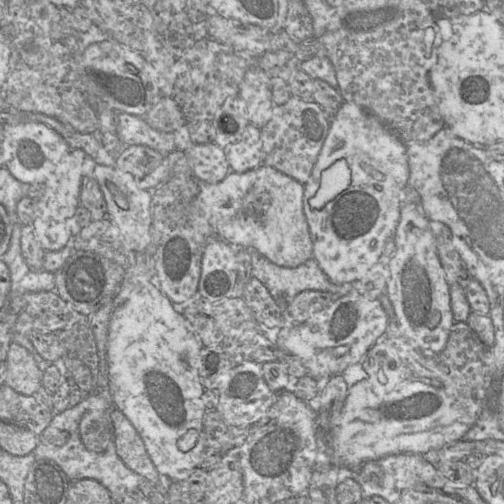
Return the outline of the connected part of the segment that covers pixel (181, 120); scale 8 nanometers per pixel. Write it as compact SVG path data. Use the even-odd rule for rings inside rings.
M161 96L143 117L150 127L162 132L175 132L187 124L179 104L170 96Z

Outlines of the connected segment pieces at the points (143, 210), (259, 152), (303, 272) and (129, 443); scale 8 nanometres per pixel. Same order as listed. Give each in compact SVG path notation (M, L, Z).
M96 164L93 175L107 203L108 219L118 227L123 245L127 250L144 252L151 240L152 192L139 188L131 174L116 166Z
M248 124L239 141L222 148L227 156L230 169L245 173L263 164L262 132L253 124Z
M250 250L250 254L252 276L259 279L276 299L279 295L287 294L290 303L305 290L329 292L335 296L354 291L352 284L333 283L315 259L298 267L284 267L271 262L257 250Z
M116 407L112 411L112 423L119 457L129 469L148 479L154 486L159 486L160 473L149 457L143 440L128 418Z

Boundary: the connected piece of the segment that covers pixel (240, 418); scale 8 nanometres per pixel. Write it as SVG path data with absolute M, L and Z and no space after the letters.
M254 361L236 363L227 371L217 388L219 402L216 410L230 428L250 428L260 421L274 403L277 393L273 392L262 375L262 365Z

